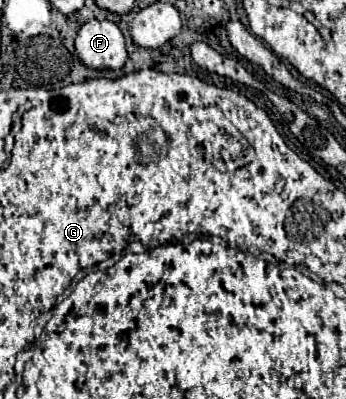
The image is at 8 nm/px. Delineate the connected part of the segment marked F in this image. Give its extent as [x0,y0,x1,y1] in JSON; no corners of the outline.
[75,18,127,70]

